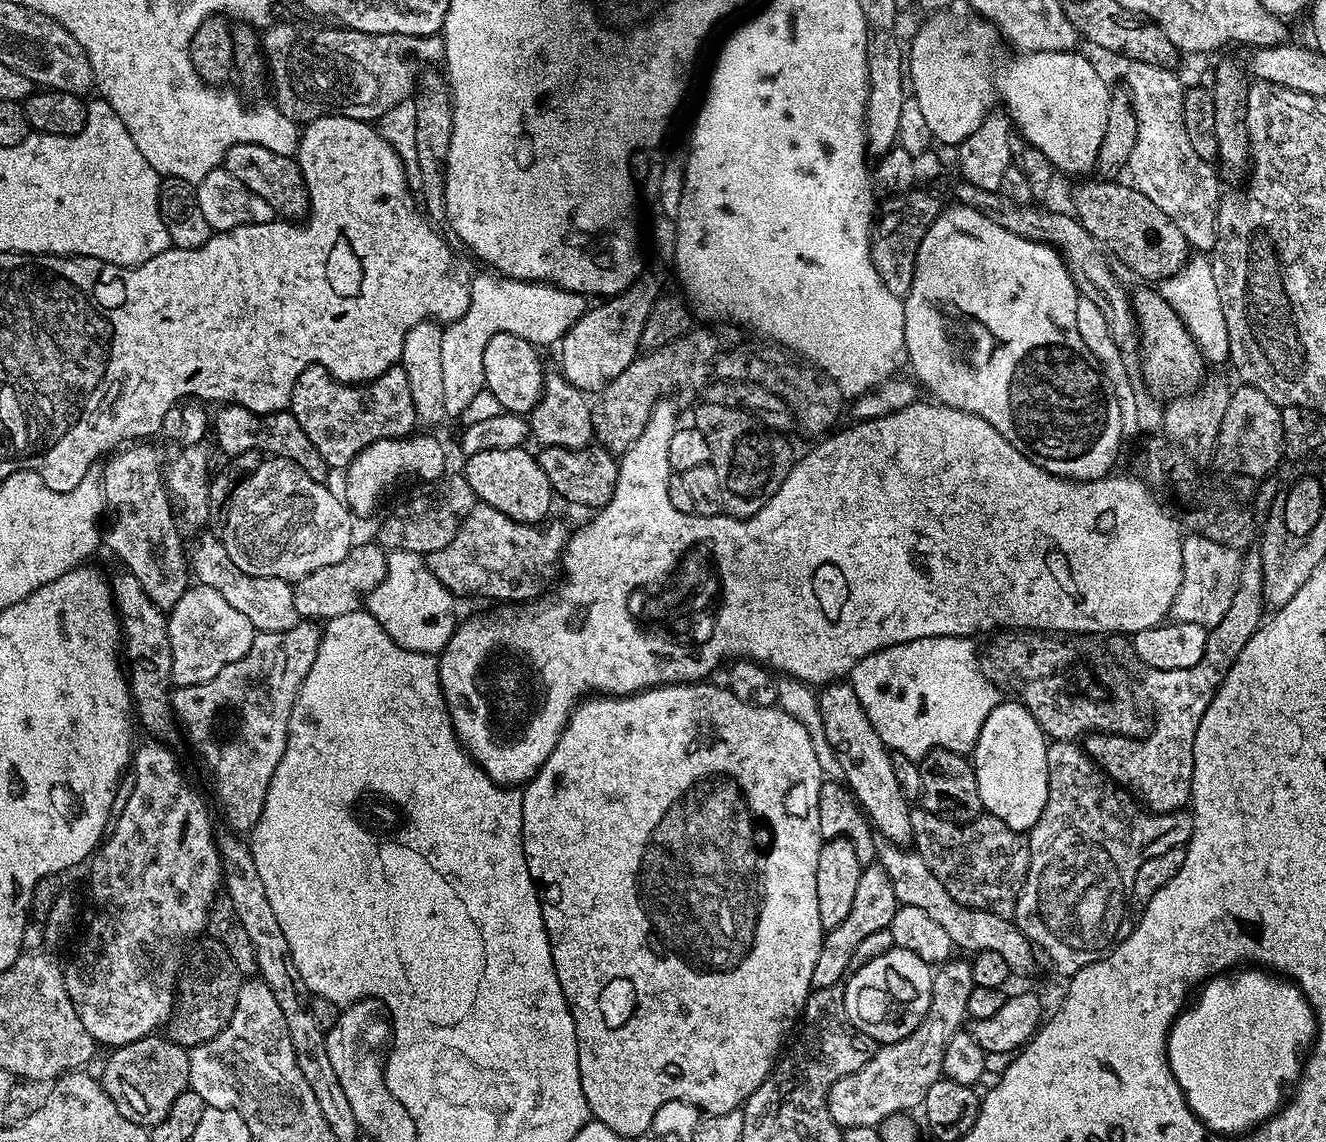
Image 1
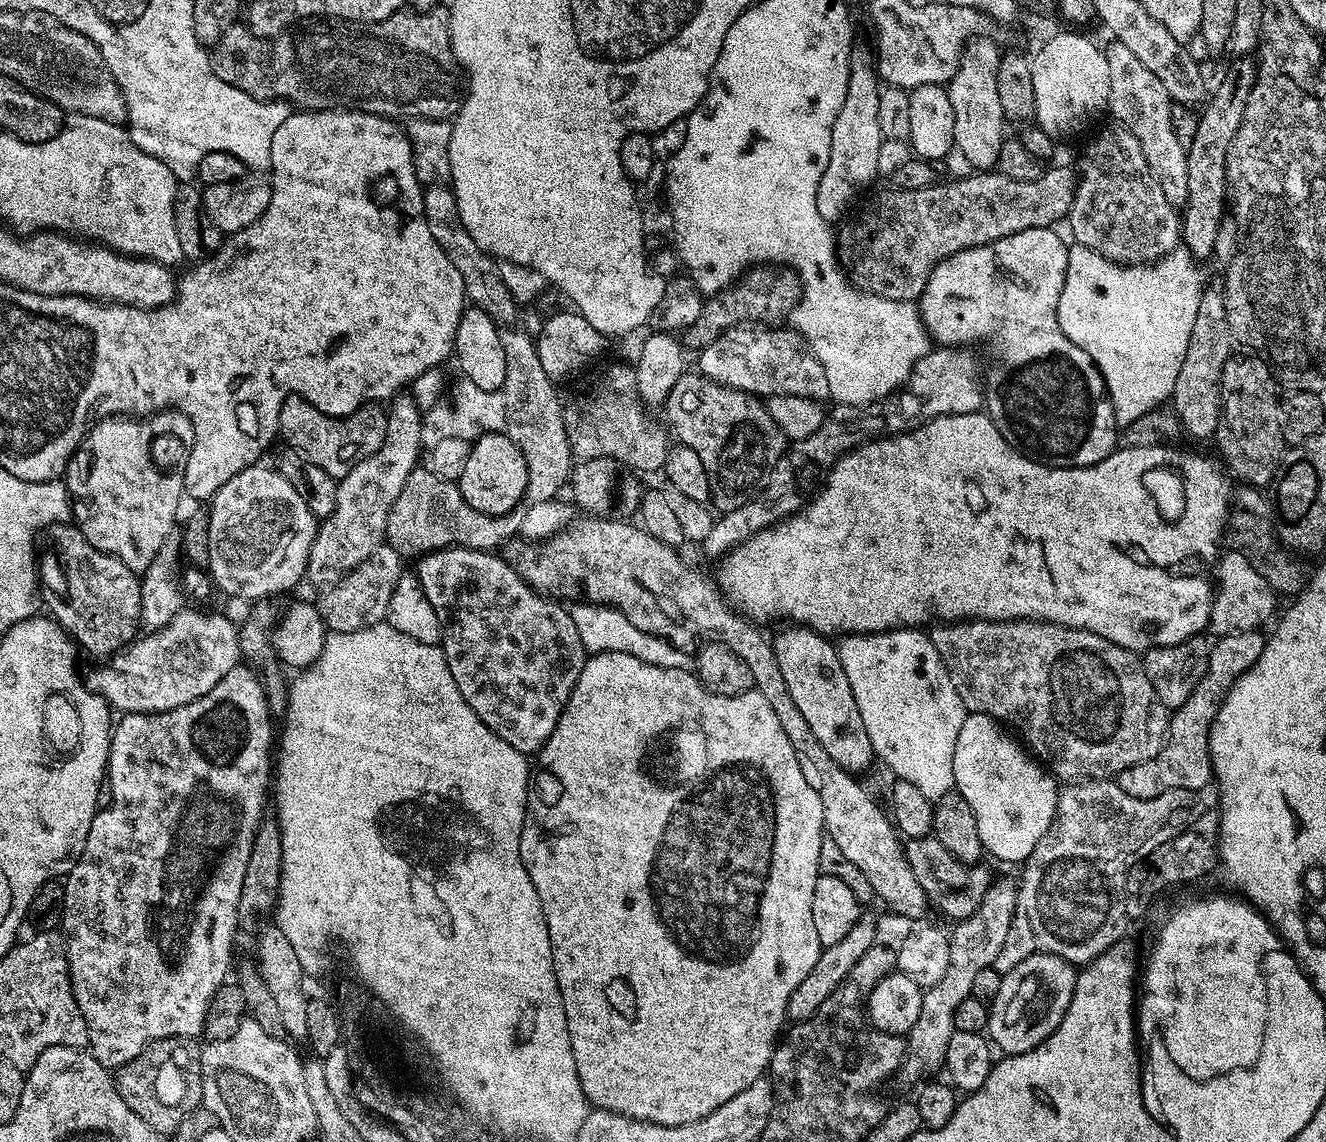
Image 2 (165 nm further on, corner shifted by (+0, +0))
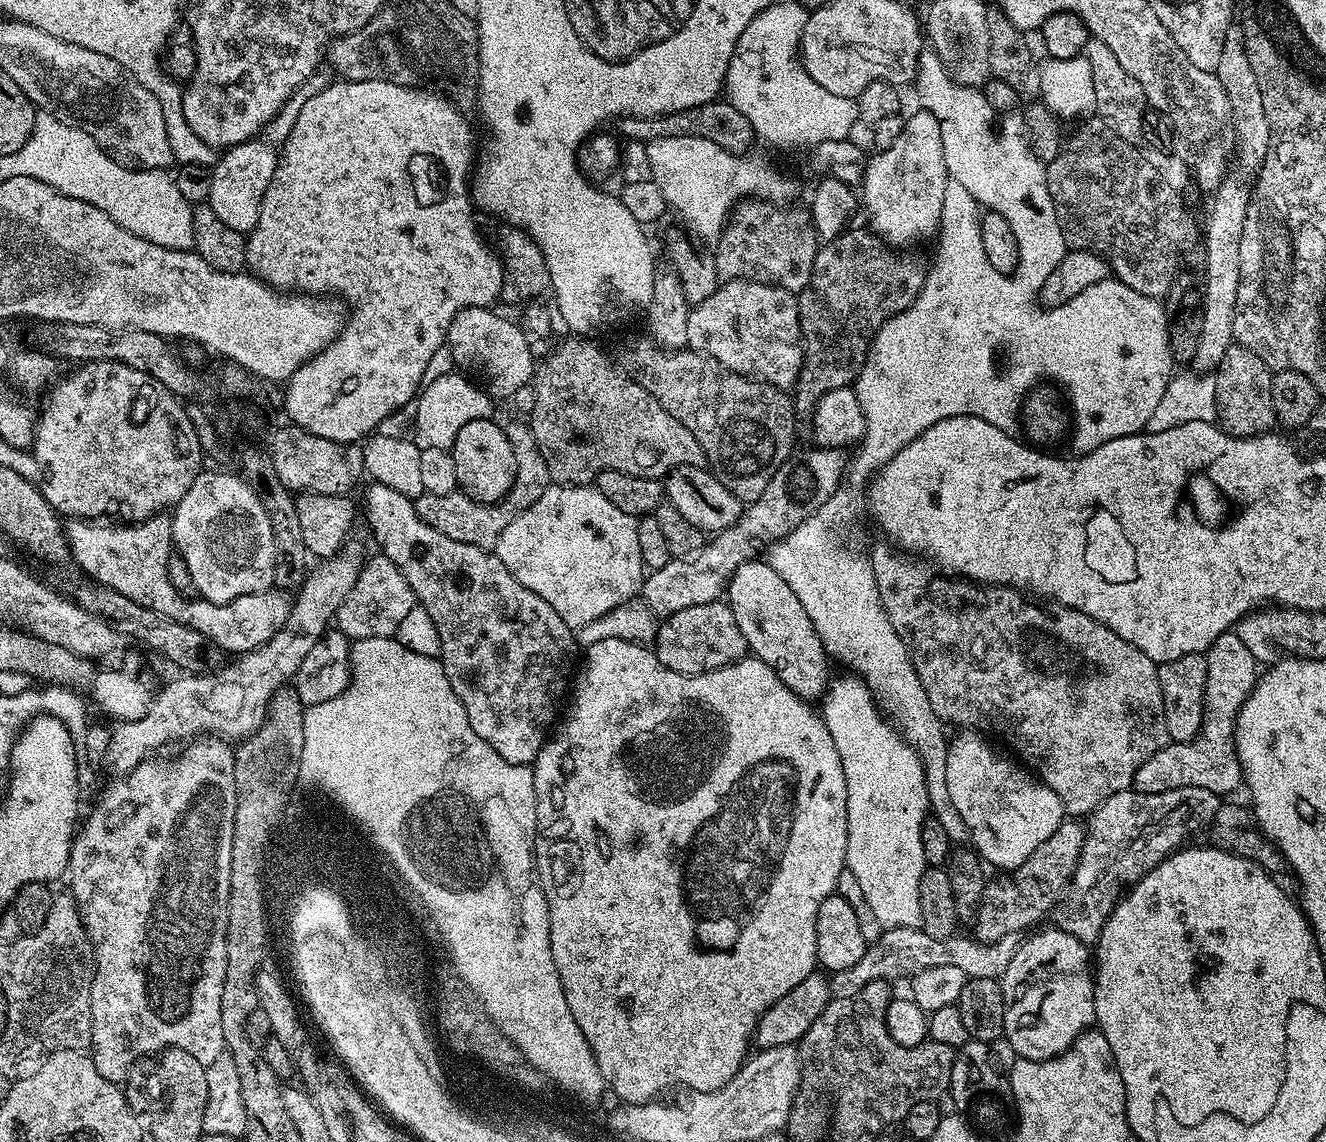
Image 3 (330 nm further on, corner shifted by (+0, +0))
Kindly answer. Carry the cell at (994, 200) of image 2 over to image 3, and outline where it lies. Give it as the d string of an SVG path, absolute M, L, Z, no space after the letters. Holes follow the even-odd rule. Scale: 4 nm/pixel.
M845 230L833 240L821 243L816 250L814 258L814 270L810 274L810 282L806 287L798 293L798 303L800 306L800 341L804 343L804 365L796 379L796 387L794 389L794 403L797 413L811 413L812 407L822 398L822 394L826 394L830 390L838 390L839 388L849 387L855 381L856 376L862 370L864 358L868 354L868 346L876 332L890 317L897 316L899 312L904 312L918 298L918 294L924 285L924 277L926 275L925 265L920 265L920 260L916 256L895 256L895 251L890 250L889 245L885 244L879 236L871 231L852 232L853 230Z

